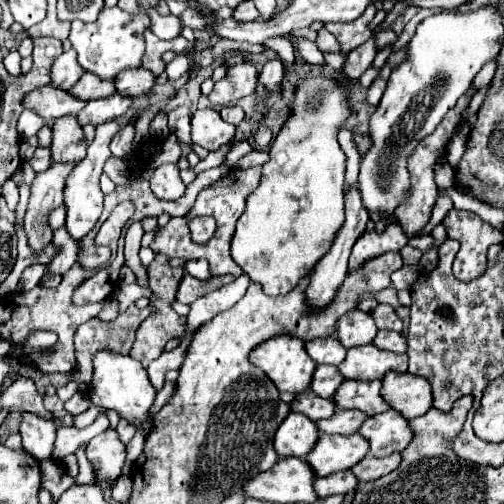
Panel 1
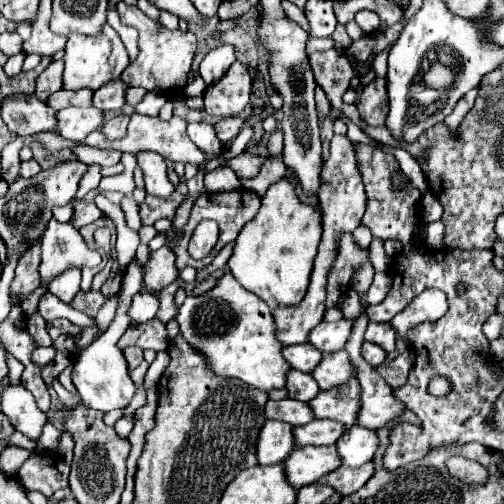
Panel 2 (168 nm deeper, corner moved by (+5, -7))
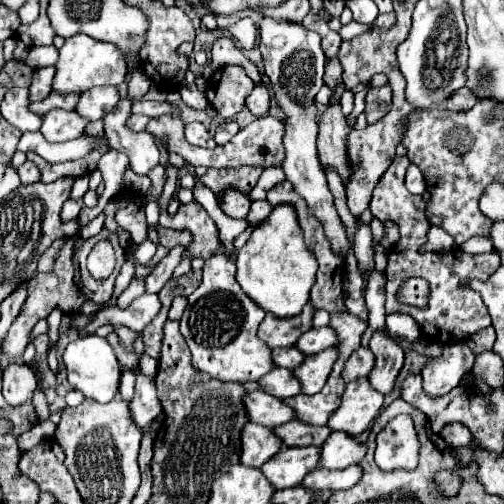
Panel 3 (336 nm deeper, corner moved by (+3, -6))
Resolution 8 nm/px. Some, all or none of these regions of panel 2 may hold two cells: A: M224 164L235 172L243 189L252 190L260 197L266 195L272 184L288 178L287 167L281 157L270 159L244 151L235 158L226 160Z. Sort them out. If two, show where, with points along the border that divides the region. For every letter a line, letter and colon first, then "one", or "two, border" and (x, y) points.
A: two, border (267, 158), (260, 167), (260, 170), (252, 178), (240, 179)

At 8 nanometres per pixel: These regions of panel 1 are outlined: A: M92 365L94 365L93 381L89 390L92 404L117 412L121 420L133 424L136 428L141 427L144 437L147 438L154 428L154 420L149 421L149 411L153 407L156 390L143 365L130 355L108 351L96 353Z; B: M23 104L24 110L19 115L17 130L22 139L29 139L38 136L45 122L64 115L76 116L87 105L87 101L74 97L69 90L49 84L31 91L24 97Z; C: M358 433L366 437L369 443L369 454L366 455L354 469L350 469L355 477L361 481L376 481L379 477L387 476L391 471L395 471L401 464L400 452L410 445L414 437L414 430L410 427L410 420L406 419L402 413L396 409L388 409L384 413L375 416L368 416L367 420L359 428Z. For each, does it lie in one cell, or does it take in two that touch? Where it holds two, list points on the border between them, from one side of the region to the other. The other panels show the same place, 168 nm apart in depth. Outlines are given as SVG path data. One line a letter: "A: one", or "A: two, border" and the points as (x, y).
A: one
B: two, border (24, 108), (33, 110), (44, 122)
C: two, border (399, 452), (395, 451), (379, 457), (369, 454)

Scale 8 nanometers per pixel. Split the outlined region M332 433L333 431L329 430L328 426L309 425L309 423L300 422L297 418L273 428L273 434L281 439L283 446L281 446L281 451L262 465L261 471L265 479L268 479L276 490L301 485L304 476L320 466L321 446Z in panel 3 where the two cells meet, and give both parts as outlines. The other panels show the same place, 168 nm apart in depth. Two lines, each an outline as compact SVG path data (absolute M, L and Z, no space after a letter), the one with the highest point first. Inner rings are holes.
M297 418L273 428L273 434L281 439L283 446L288 447L321 447L332 433L328 426L309 425L300 422Z
M281 446L281 451L273 455L272 459L262 465L261 471L265 479L272 483L276 490L296 487L301 485L304 476L320 466L321 447L288 447Z

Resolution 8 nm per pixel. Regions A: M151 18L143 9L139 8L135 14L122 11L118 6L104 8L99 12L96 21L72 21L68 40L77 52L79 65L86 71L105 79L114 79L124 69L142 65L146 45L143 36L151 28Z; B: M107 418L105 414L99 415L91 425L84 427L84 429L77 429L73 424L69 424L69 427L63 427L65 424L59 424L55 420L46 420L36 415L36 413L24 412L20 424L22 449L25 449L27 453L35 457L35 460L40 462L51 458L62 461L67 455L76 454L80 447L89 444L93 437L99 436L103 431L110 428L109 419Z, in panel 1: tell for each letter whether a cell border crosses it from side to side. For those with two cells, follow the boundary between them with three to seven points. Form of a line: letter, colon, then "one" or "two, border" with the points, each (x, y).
A: one
B: two, border (59, 424), (55, 429), (55, 444), (52, 457)

